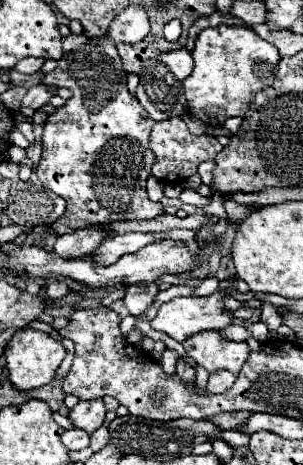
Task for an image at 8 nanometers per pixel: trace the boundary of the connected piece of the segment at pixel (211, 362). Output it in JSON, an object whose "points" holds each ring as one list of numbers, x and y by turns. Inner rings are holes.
{"points":[[199,332,183,342,187,356,191,356,199,366,203,366,209,374,219,370,229,370,239,374,243,362,249,356,249,346,245,342,225,340,219,332]]}

